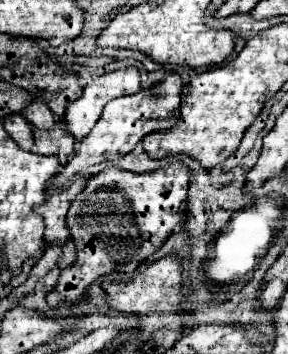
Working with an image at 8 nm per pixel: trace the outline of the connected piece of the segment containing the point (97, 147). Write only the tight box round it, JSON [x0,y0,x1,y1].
[53,72,183,188]

